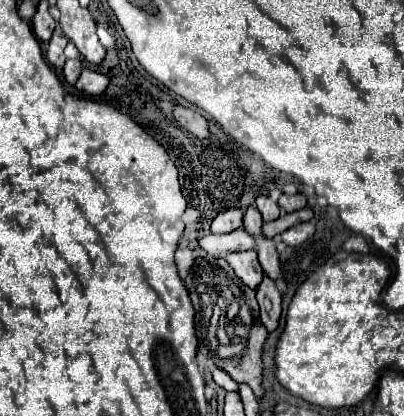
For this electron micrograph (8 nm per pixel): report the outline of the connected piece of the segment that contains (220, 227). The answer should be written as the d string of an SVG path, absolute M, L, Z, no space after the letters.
M232 207L232 209L226 209L222 213L218 213L212 221L212 231L214 233L224 233L224 231L232 231L232 229L238 229L242 225L242 211L238 207Z

